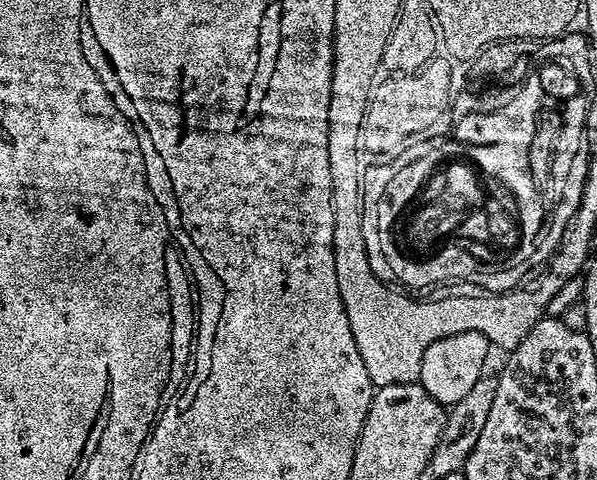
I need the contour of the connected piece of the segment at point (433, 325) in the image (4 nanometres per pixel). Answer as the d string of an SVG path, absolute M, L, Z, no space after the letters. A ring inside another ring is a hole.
M329 148L329 170L335 219L333 258L337 266L337 286L341 290L361 362L365 362L365 370L369 370L375 388L416 383L425 349L441 338L449 338L449 334L475 332L475 310L479 310L479 320L491 322L529 322L532 328L540 320L531 316L535 308L511 308L511 304L507 304L507 308L495 308L495 304L483 304L483 308L479 308L481 298L475 298L472 304L462 307L463 310L445 310L443 305L427 301L436 299L435 286L433 289L427 284L413 286L412 282L409 288L396 290L393 282L383 283L370 269L366 239L362 237L361 156L351 148Z

